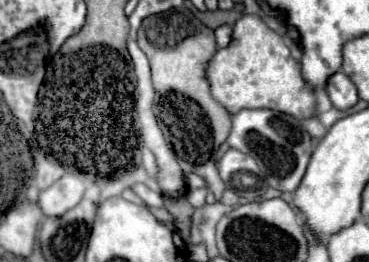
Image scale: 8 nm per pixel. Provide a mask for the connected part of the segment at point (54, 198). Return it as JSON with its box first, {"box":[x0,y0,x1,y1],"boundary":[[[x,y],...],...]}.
{"box":[38,175,86,217],"boundary":[[[64,175],[52,187],[48,187],[40,193],[38,205],[44,211],[44,215],[48,215],[48,217],[62,215],[80,203],[84,189],[86,187],[80,179],[76,179],[74,175]]]}

